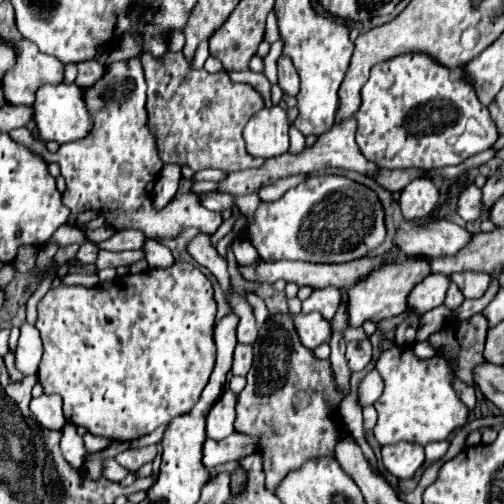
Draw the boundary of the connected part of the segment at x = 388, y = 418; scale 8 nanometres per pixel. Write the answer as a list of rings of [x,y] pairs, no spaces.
[[[392,346],[376,360],[376,370],[384,380],[384,392],[374,402],[378,412],[378,424],[374,438],[380,446],[396,442],[412,442],[426,446],[428,442],[446,440],[456,428],[468,422],[468,408],[454,396],[450,384],[450,368],[442,356],[418,360],[412,348]]]

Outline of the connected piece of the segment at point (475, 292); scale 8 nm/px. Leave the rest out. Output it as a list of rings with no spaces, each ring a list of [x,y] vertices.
[[[464,272],[462,276],[452,276],[452,282],[460,288],[460,292],[464,294],[464,298],[480,298],[488,286],[490,286],[490,274],[486,272]]]

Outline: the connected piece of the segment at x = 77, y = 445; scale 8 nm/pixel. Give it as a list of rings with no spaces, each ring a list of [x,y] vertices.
[[[66,424],[62,428],[62,442],[60,442],[60,448],[62,448],[62,454],[66,458],[66,462],[74,468],[82,468],[84,466],[84,460],[86,460],[86,448],[84,448],[84,442],[82,438],[78,436],[76,432],[76,426],[74,424]]]

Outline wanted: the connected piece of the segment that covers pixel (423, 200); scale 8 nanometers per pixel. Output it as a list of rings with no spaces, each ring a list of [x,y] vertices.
[[[416,178],[400,192],[400,208],[406,220],[426,218],[436,202],[438,202],[438,188],[430,178]]]

